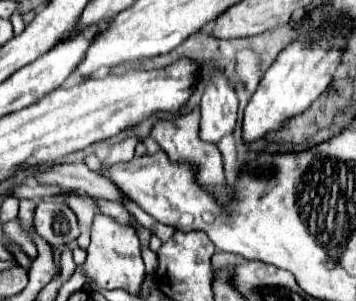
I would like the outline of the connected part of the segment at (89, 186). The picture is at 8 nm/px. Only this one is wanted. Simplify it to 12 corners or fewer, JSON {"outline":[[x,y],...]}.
{"outline":[[86,164],[54,166],[38,184],[120,202],[118,188]]}

